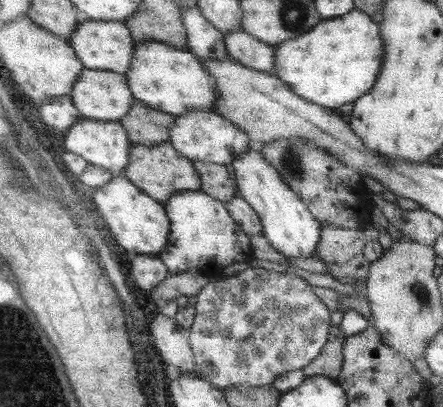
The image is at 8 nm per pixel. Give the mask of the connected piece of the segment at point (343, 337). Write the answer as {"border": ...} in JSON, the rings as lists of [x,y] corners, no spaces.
{"border":[[[338,326],[333,329],[329,343],[324,351],[311,364],[304,368],[305,374],[310,376],[325,375],[337,381],[344,367],[344,347],[348,336]]]}

